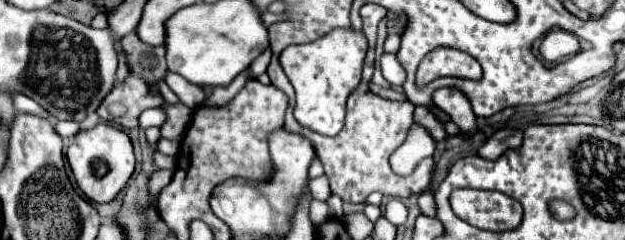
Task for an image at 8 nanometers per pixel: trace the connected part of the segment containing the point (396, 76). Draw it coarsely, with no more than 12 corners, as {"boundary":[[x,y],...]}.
{"boundary":[[382,55],[382,75],[390,85],[400,87],[406,71],[396,55]]}

